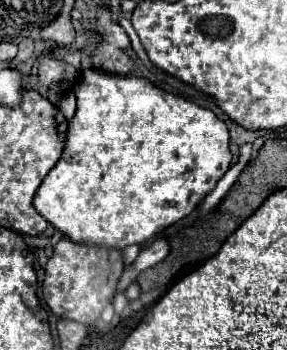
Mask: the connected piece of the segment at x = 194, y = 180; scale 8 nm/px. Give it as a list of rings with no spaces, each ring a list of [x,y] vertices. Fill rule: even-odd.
[[[85,69],[81,71],[77,83],[73,85],[73,93],[77,97],[77,111],[69,123],[69,133],[67,133],[67,141],[65,141],[65,151],[63,157],[59,159],[59,163],[47,173],[47,177],[43,179],[39,191],[33,197],[33,207],[37,209],[37,213],[41,213],[55,229],[59,229],[69,241],[81,241],[85,245],[97,245],[97,247],[111,247],[111,249],[123,249],[127,245],[141,245],[153,237],[157,237],[163,229],[175,225],[177,221],[185,219],[199,203],[201,199],[211,193],[217,185],[217,181],[227,173],[229,165],[231,165],[231,151],[229,151],[229,131],[225,127],[225,123],[211,113],[209,109],[203,109],[202,106],[189,101],[180,95],[167,93],[159,87],[155,87],[151,81],[141,79],[141,77],[133,77],[133,75],[107,75],[107,73],[99,73],[95,69]]]

